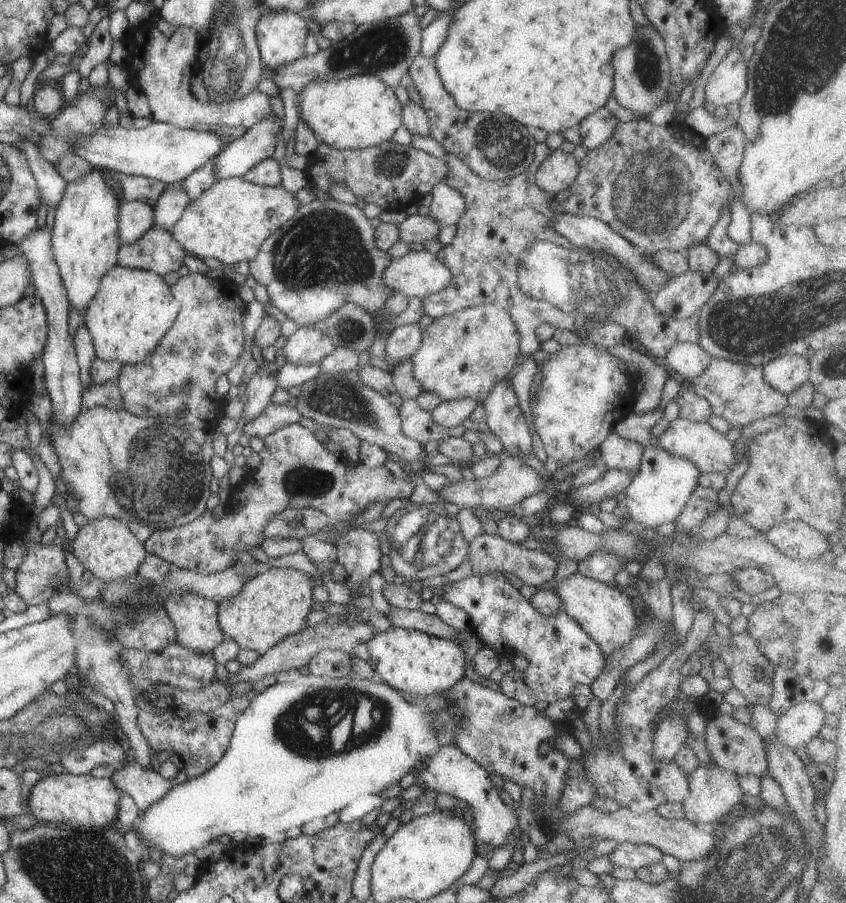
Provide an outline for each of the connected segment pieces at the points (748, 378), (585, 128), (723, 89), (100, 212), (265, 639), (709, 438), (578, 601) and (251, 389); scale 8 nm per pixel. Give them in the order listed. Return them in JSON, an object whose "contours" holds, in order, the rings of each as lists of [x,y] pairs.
{"contours":[[[[712,357],[708,368],[698,378],[687,381],[687,384],[692,386],[698,396],[708,400],[716,416],[740,428],[772,414],[779,415],[788,406],[788,395],[772,388],[764,380],[762,369],[762,365],[742,364]]],[[[607,107],[599,108],[587,116],[577,128],[582,136],[582,145],[588,149],[595,149],[608,142],[616,130],[618,121]]],[[[734,46],[720,64],[714,68],[705,87],[706,104],[728,108],[746,94],[747,62],[742,56],[741,47]]],[[[95,169],[84,178],[66,184],[56,206],[52,232],[52,250],[62,284],[66,286],[70,307],[86,314],[86,308],[98,292],[102,276],[117,264],[120,246],[118,213],[120,202],[112,194],[106,174]]],[[[270,567],[244,583],[240,594],[231,600],[223,600],[218,607],[219,624],[227,638],[236,640],[241,649],[250,649],[263,655],[287,636],[296,634],[308,626],[306,616],[312,611],[312,580],[308,573],[286,567]]],[[[679,416],[669,424],[658,437],[658,445],[670,454],[690,460],[692,464],[696,464],[700,473],[727,473],[737,464],[734,443],[707,421],[694,422]]],[[[576,571],[568,578],[560,580],[553,591],[562,600],[562,609],[566,614],[580,623],[606,657],[616,652],[618,648],[626,646],[636,636],[638,617],[635,615],[632,599],[618,587],[586,578]]],[[[274,361],[266,362],[264,366],[259,366],[251,379],[247,380],[246,398],[243,401],[241,417],[246,423],[260,416],[271,403],[272,395],[278,388],[277,376],[279,372],[280,368]]]]}

